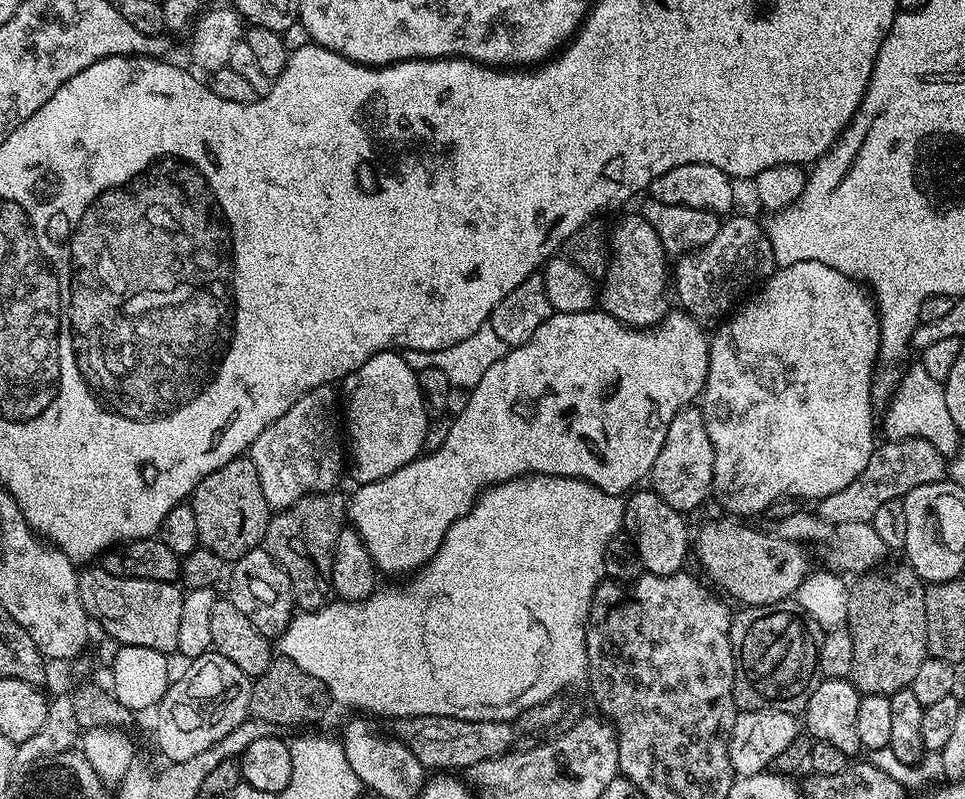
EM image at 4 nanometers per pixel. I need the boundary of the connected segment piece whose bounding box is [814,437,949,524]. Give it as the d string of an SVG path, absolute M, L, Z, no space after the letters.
M910 437L885 443L881 448L880 445L873 447L870 462L866 462L866 470L862 470L862 474L858 474L850 486L818 501L814 508L817 516L834 524L872 522L891 500L899 501L907 492L914 490L914 486L926 486L930 482L945 479L949 461L930 441L922 437Z

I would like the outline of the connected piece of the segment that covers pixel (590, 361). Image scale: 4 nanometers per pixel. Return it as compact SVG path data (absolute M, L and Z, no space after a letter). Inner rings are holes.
M589 310L587 312L558 312L553 311L549 320L542 322L534 334L526 342L509 347L504 357L498 359L485 374L477 385L469 391L469 402L462 413L451 417L452 425L446 434L446 442L438 446L438 450L421 454L415 460L411 460L406 466L394 470L394 474L386 474L386 478L378 478L378 482L359 485L356 493L350 496L346 504L346 516L351 527L362 538L366 550L370 554L372 563L381 573L388 576L404 576L415 574L427 564L430 558L442 546L446 538L446 530L458 518L462 518L470 509L481 492L494 484L504 484L507 480L513 480L519 476L535 474L538 476L566 476L589 480L598 490L606 494L614 494L623 497L631 493L637 487L640 479L647 477L654 466L654 458L658 458L658 450L662 450L662 442L666 442L666 430L670 430L670 422L684 408L693 403L692 400L704 391L704 383L708 377L708 346L709 337L704 336L701 321L689 316L683 310L672 310L665 315L659 324L653 324L651 328L629 328L626 324L620 324L613 316L603 310Z

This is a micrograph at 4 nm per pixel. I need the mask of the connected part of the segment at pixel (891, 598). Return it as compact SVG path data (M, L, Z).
M901 562L897 568L888 568L885 572L881 570L869 570L859 577L860 580L855 585L854 583L848 590L848 619L846 627L848 633L854 638L854 666L852 667L852 675L850 677L853 684L856 685L857 690L866 696L870 694L882 694L883 696L892 697L894 693L903 688L911 688L914 678L918 675L918 670L922 666L922 662L927 660L928 643L926 642L926 598L924 597L924 589L926 587L925 581L921 580L916 575L915 570L907 563Z

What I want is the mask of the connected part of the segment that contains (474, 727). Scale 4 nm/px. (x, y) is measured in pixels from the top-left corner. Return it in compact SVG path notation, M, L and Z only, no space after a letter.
M405 716L395 721L394 735L426 770L467 770L474 762L498 758L513 751L517 743L513 725L507 720L463 720L453 716Z

